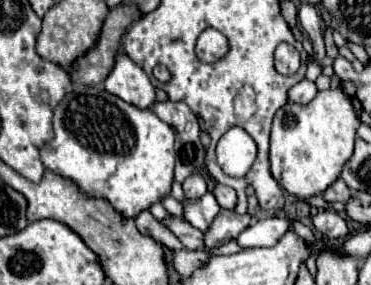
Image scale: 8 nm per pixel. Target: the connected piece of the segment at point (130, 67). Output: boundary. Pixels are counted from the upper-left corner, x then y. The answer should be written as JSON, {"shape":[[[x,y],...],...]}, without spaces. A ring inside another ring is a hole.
{"shape":[[[126,54],[116,56],[116,64],[104,84],[110,94],[116,94],[136,108],[152,108],[156,102],[156,88],[150,78]]]}

